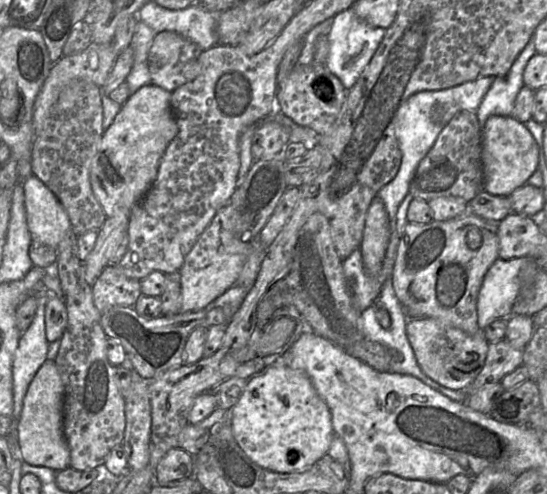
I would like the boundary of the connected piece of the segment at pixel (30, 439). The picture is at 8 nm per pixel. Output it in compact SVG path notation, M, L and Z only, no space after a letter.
M46 359L32 379L17 423L16 438L22 459L32 465L60 471L70 465L70 450L63 431L65 389L54 360Z

